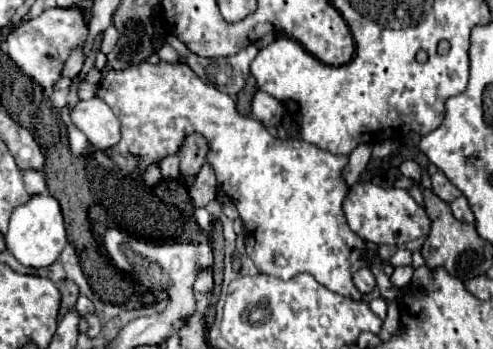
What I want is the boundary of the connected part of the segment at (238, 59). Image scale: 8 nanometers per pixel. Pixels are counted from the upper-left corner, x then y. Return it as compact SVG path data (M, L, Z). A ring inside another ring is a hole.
M169 36L167 42L181 56L181 60L187 66L191 66L191 70L195 70L207 84L211 84L211 80L213 80L215 86L229 96L237 96L237 92L243 90L245 80L249 76L249 64L257 54L257 46L251 44L235 56L209 60L209 58L199 58L197 54L187 50L187 46L175 36Z

